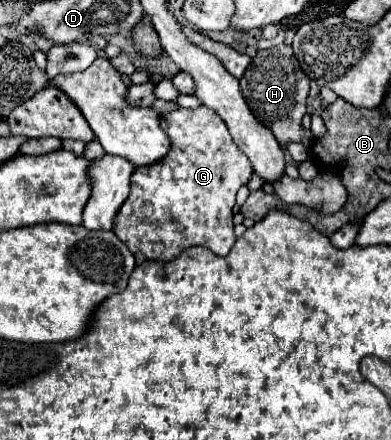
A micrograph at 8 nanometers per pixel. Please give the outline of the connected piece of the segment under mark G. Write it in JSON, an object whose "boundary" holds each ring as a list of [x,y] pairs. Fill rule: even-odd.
{"boundary":[[[206,107],[196,109],[176,109],[160,117],[160,127],[170,135],[172,147],[158,165],[136,169],[130,177],[130,197],[118,211],[114,221],[114,233],[132,253],[142,253],[148,261],[170,261],[176,259],[184,249],[202,245],[216,255],[226,255],[234,241],[232,209],[236,205],[236,193],[252,177],[252,165],[248,157],[234,145],[224,121]]]}

